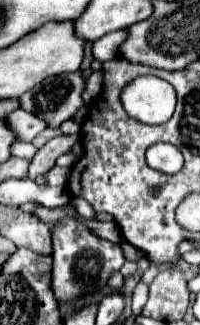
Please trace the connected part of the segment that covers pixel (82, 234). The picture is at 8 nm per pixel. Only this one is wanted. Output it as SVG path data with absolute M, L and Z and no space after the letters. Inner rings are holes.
M36 202L20 206L22 210L34 210L38 218L46 224L52 224L52 244L54 244L54 264L52 264L52 292L56 300L72 302L82 296L90 296L96 290L104 288L114 272L118 272L124 264L122 248L120 244L114 244L110 240L104 240L96 236L86 224L78 222L78 212L72 204L66 204L62 208L44 208Z

